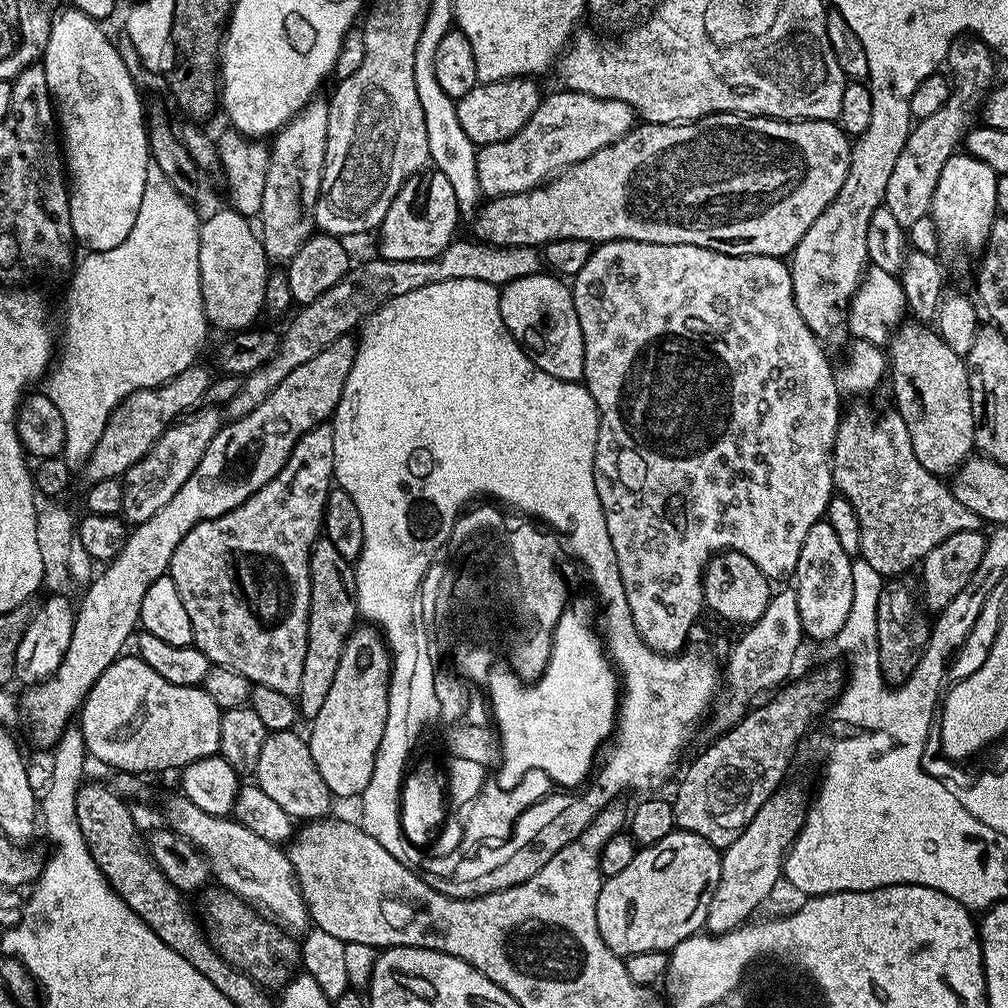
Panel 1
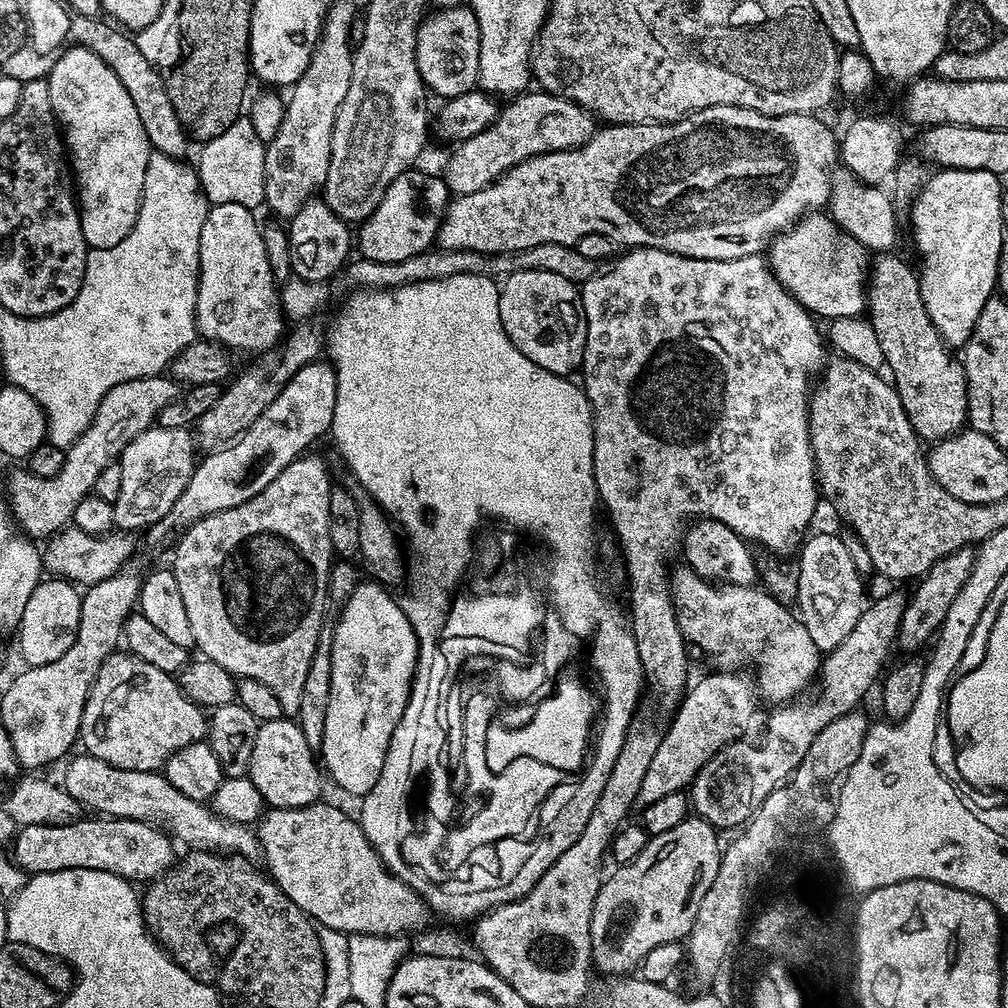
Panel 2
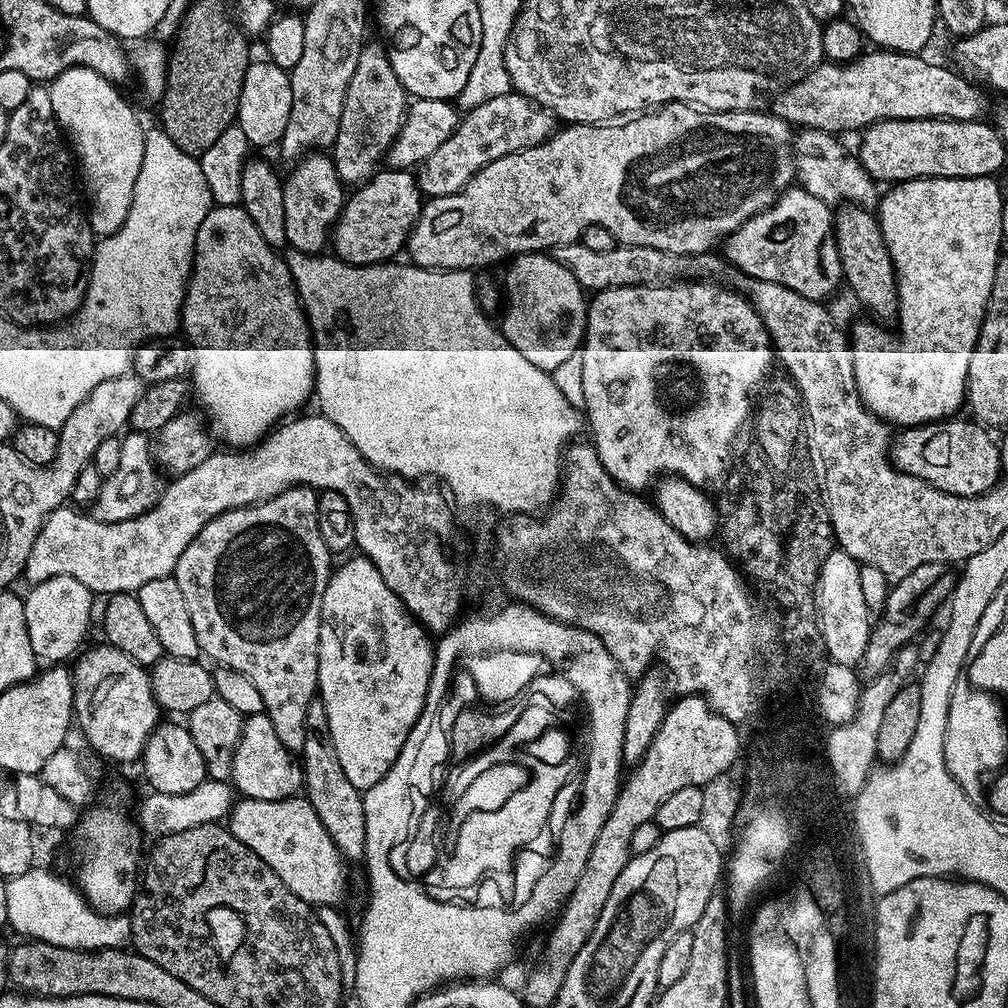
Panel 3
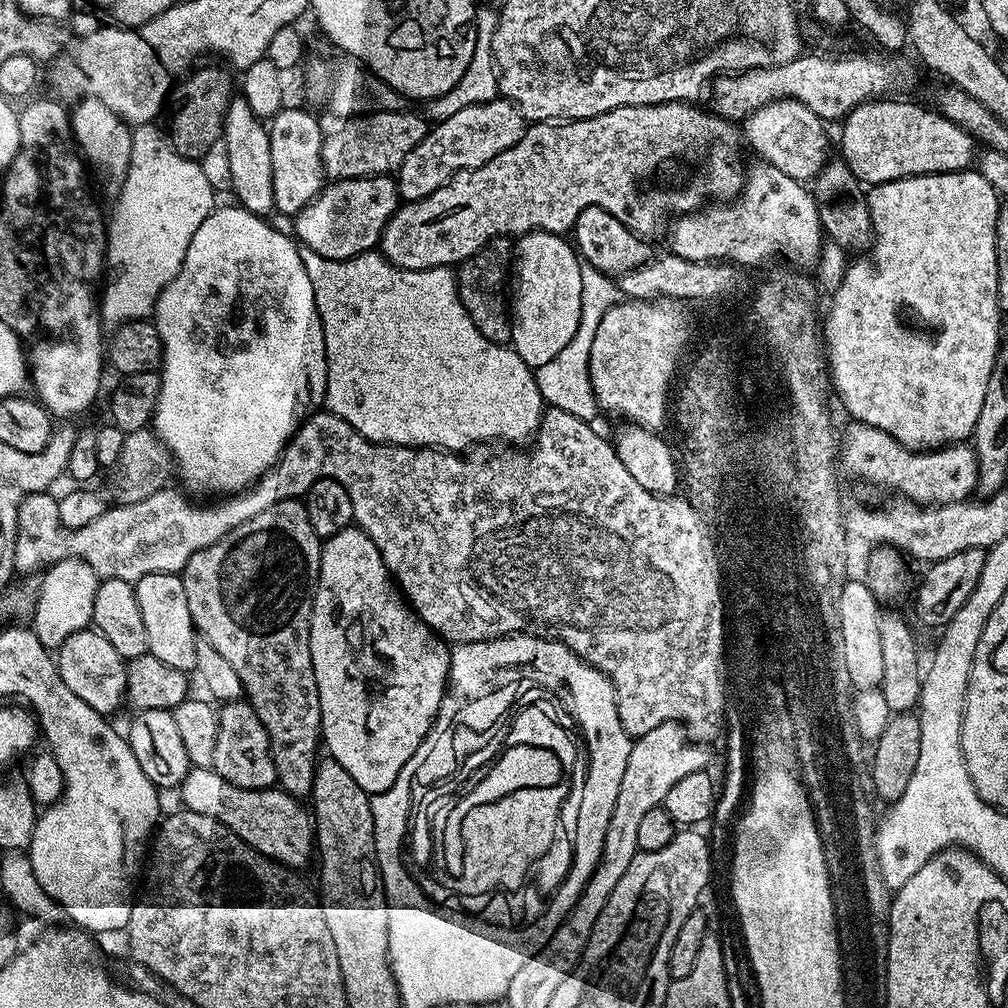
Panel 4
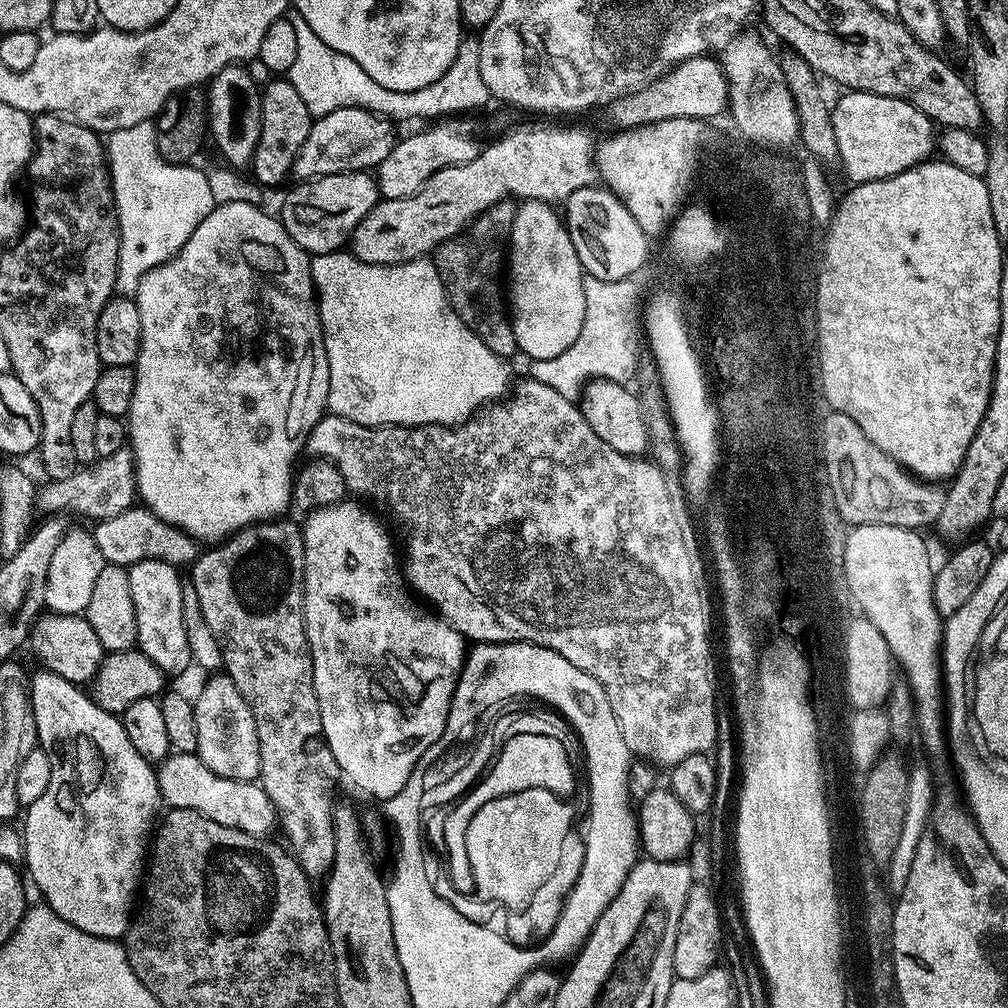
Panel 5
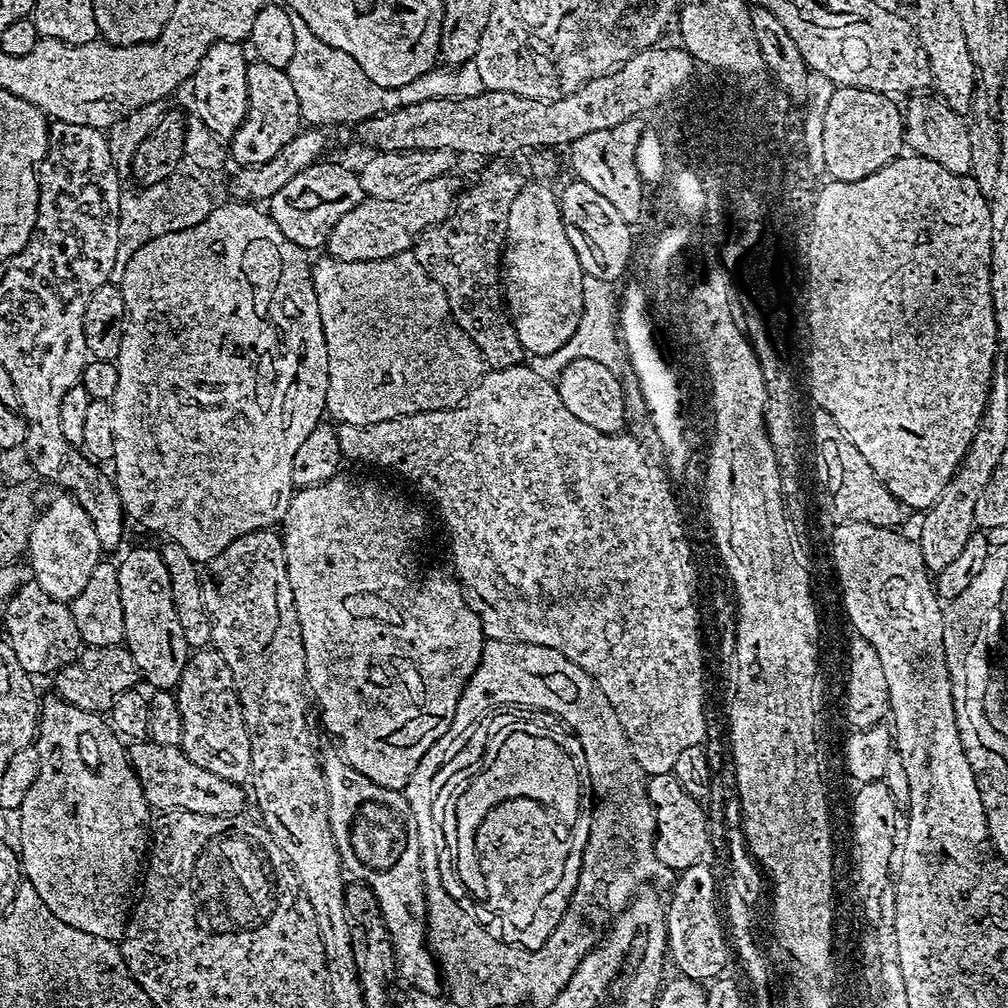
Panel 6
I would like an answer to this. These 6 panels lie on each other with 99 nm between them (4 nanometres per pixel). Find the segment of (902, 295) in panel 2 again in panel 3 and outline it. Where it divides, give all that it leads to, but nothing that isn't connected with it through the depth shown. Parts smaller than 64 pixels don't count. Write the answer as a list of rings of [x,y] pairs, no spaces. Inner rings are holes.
[[[843,203],[834,212],[836,245],[844,271],[843,283],[849,284],[851,295],[862,305],[865,304],[880,322],[897,315],[896,267],[890,258],[886,238],[880,229],[879,219],[869,209],[859,204]]]

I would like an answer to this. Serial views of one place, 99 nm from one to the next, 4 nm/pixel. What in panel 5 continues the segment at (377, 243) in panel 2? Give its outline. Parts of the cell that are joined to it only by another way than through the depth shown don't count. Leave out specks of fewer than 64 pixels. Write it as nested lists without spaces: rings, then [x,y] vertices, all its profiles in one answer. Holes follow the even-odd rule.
[[[343,172],[306,180],[289,191],[278,217],[290,238],[312,256],[339,252],[349,243],[352,231],[381,199],[376,181],[368,172]]]

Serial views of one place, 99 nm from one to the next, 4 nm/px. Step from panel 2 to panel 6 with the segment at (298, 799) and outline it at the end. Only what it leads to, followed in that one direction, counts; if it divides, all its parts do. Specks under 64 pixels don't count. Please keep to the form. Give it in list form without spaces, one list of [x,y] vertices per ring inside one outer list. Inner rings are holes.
[[[208,638],[195,645],[192,661],[188,663],[186,678],[182,678],[182,686],[175,692],[176,705],[180,718],[179,749],[206,774],[214,774],[214,778],[222,781],[230,790],[236,790],[249,783],[252,778],[252,747],[250,746],[250,730],[246,726],[244,700],[240,697],[238,678],[234,674],[234,666],[226,654],[219,639]]]

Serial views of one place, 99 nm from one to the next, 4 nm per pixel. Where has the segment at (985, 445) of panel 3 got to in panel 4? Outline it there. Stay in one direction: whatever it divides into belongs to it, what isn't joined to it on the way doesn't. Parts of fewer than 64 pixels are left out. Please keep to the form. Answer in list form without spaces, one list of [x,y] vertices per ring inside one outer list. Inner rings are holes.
[[[859,422],[849,423],[849,428],[844,432],[838,444],[838,460],[844,468],[856,480],[864,484],[877,484],[880,488],[889,488],[896,492],[897,497],[910,500],[914,504],[927,506],[929,504],[952,504],[955,500],[967,500],[976,489],[978,478],[978,462],[976,450],[964,442],[957,442],[947,446],[941,446],[931,450],[913,450],[898,443],[890,434],[878,430],[869,424]]]

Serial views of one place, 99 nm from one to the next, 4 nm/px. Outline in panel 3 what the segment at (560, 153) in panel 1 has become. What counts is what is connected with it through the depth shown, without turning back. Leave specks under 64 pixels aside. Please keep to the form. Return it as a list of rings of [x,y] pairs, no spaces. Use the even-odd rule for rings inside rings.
[[[515,90],[502,94],[502,98],[490,98],[490,102],[482,102],[482,106],[467,109],[461,115],[454,134],[446,138],[446,142],[442,142],[442,146],[438,146],[430,158],[418,165],[416,185],[428,198],[454,194],[490,162],[523,148],[538,146],[543,140],[551,138],[557,128],[558,121],[551,112]]]

